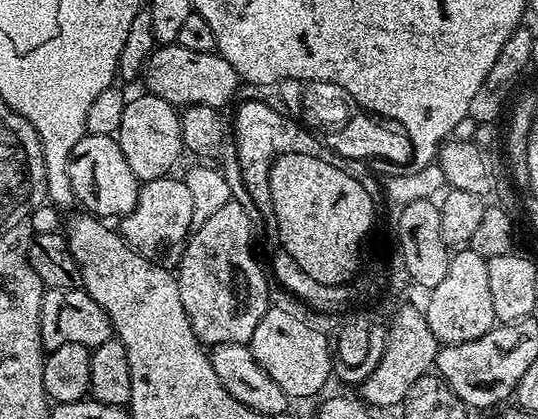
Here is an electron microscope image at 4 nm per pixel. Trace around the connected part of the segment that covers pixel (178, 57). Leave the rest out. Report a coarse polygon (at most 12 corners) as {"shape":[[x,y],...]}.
{"shape":[[154,48],[144,88],[175,107],[220,110],[236,95],[220,53]]}

